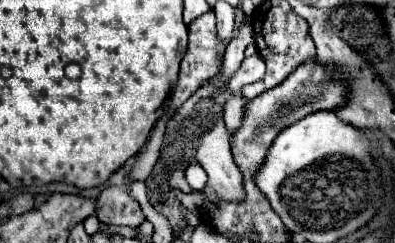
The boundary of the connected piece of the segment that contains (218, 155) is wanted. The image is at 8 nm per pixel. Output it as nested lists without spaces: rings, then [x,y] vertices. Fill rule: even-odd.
[[[217,115],[215,117],[215,123],[209,127],[209,131],[201,137],[201,143],[197,147],[197,163],[207,171],[207,187],[203,193],[199,191],[193,191],[189,195],[175,195],[183,205],[185,209],[189,211],[199,211],[199,207],[205,203],[205,199],[209,199],[211,203],[217,199],[217,201],[243,201],[245,197],[245,191],[241,187],[241,171],[239,167],[235,165],[233,161],[233,155],[231,155],[231,145],[229,145],[231,137],[229,137],[229,131],[225,127],[225,121],[223,121],[223,115]]]

